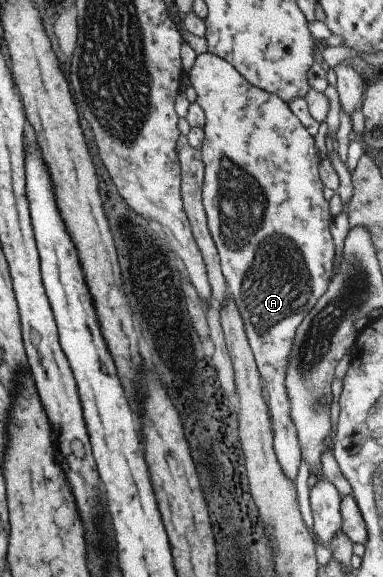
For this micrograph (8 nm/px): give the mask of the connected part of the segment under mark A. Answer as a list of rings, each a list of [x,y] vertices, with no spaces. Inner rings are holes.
[[[209,51],[199,54],[189,76],[190,86],[197,93],[196,102],[206,117],[200,151],[204,163],[202,204],[208,228],[219,253],[229,292],[242,317],[268,399],[274,451],[285,477],[295,481],[302,455],[297,429],[289,415],[291,405],[285,389],[287,357],[297,327],[327,291],[336,256],[330,232],[334,217],[329,212],[329,203],[323,195],[325,186],[319,177],[322,160],[315,151],[314,135],[307,132],[289,105],[279,95],[251,85],[223,58]]]

